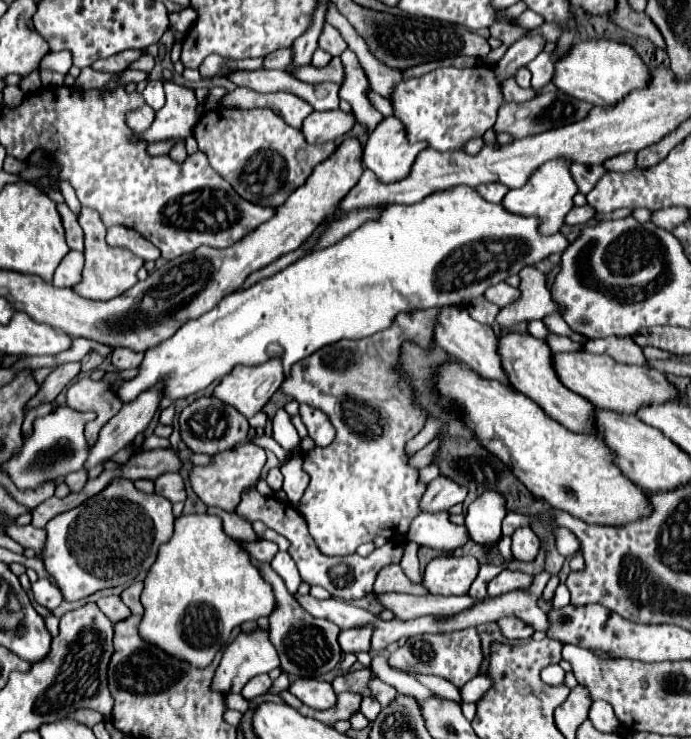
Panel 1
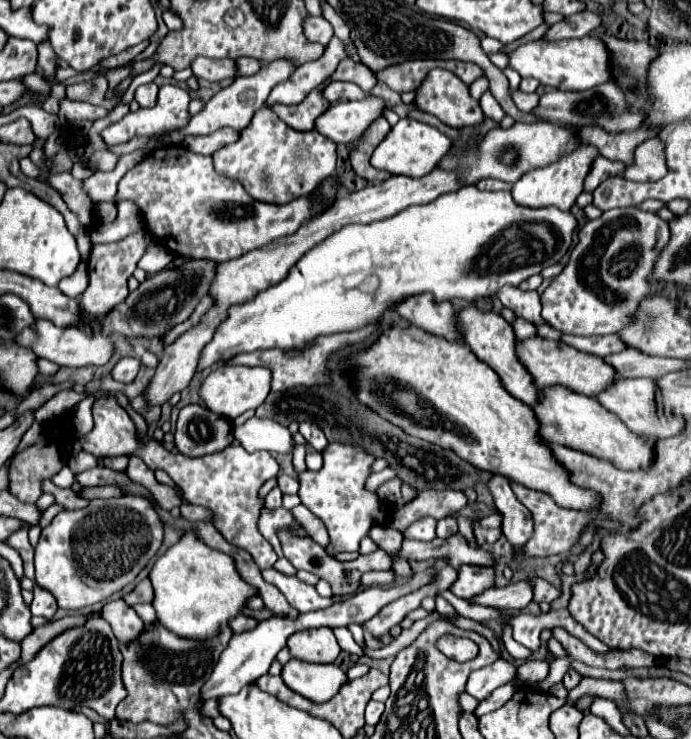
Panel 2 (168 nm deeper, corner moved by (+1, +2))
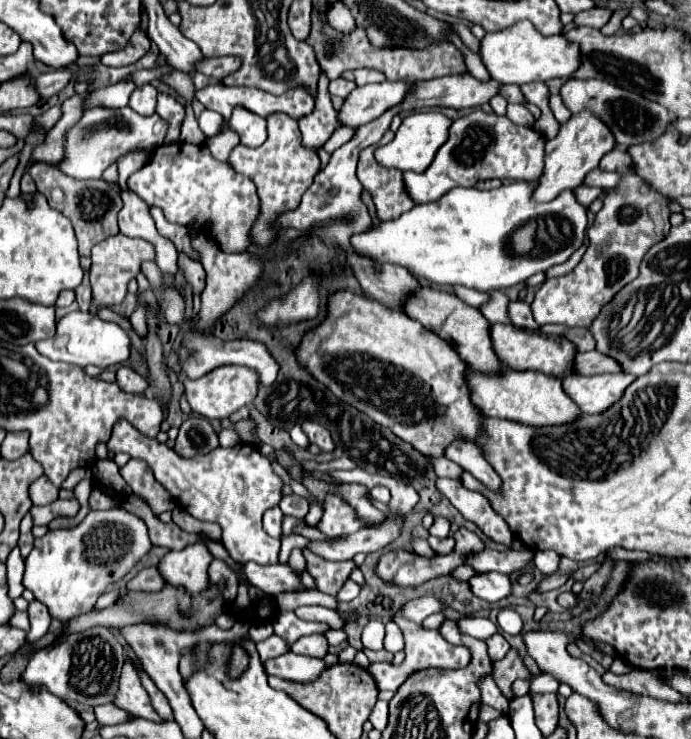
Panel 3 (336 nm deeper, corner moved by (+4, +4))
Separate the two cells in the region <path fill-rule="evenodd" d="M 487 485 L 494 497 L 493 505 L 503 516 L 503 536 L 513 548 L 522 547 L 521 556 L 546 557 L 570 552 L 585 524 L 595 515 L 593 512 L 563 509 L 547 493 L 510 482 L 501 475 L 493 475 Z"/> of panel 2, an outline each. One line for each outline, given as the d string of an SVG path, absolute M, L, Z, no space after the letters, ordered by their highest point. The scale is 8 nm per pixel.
M493 475L487 485L494 497L493 505L503 516L503 536L513 548L523 547L534 534L531 514L516 498L511 482L507 477Z
M511 482L511 487L518 501L531 514L531 520L533 520L534 526L534 534L532 534L532 538L528 543L523 545L521 556L546 557L548 555L570 552L573 545L577 542L585 524L592 521L595 515L593 512L563 509L547 493L518 485L518 483Z

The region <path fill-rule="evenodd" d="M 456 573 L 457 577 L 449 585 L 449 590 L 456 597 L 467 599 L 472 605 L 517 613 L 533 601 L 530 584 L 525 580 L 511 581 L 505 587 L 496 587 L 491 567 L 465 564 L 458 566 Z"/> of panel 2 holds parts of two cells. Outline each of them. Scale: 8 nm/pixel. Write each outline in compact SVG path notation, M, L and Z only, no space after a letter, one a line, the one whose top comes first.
M465 564L458 566L456 573L455 581L449 585L449 590L456 597L468 599L495 586L495 575L491 567Z
M519 580L511 581L505 587L489 587L486 591L467 600L475 606L507 609L517 613L533 601L533 593L531 593L530 584L527 584L525 580Z

